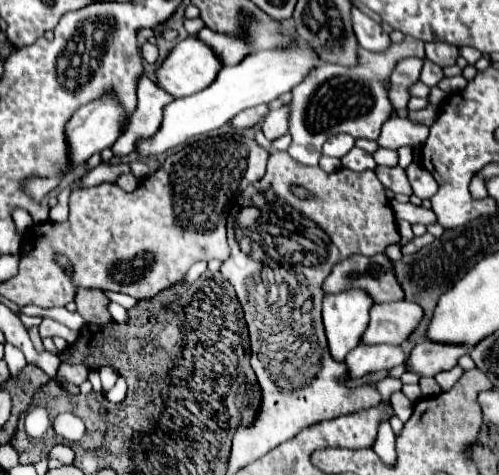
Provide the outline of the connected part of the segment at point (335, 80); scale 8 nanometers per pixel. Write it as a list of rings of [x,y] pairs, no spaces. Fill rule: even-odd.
[[[406,36],[398,44],[390,44],[384,52],[378,54],[358,48],[358,66],[346,68],[338,64],[320,64],[318,68],[314,68],[306,76],[306,80],[292,90],[292,102],[288,104],[292,144],[288,148],[288,154],[304,166],[318,166],[318,160],[322,156],[322,144],[326,142],[326,138],[334,134],[346,132],[354,138],[378,140],[382,124],[390,120],[394,112],[384,80],[388,80],[396,62],[410,56],[424,60],[420,78],[430,80],[428,82],[430,88],[434,88],[444,78],[442,68],[424,56],[424,44],[410,36]],[[348,70],[350,70],[350,88],[348,88]]]

